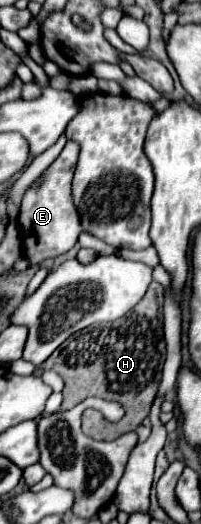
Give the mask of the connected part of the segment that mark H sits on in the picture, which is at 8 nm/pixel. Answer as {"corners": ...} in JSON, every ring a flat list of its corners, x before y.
{"corners":[[153,281,145,297,125,317,97,329,101,335,95,335,95,325,77,331,75,335,67,337,41,367,37,367,37,373,51,369,57,371,65,381,63,403,57,411,67,411,87,397,101,397,117,401,125,407,125,417,119,421,119,429,113,429,113,433,121,435,125,431,135,431,141,425,153,405,161,379,159,369,163,369,165,363,163,315,157,301,157,287,161,285]]}

